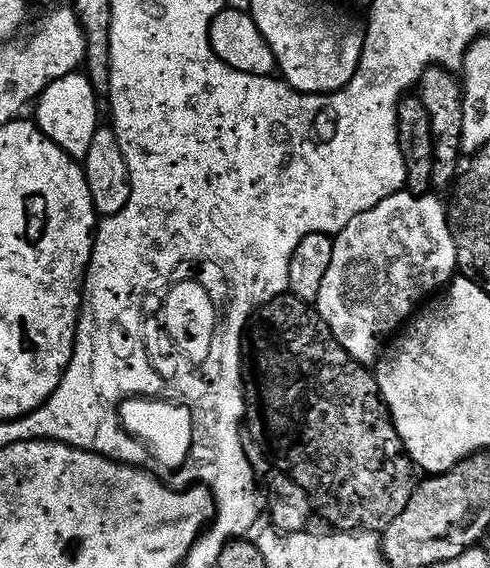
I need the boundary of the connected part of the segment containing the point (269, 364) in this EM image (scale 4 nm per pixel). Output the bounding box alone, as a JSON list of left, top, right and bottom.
[245,293,417,533]

